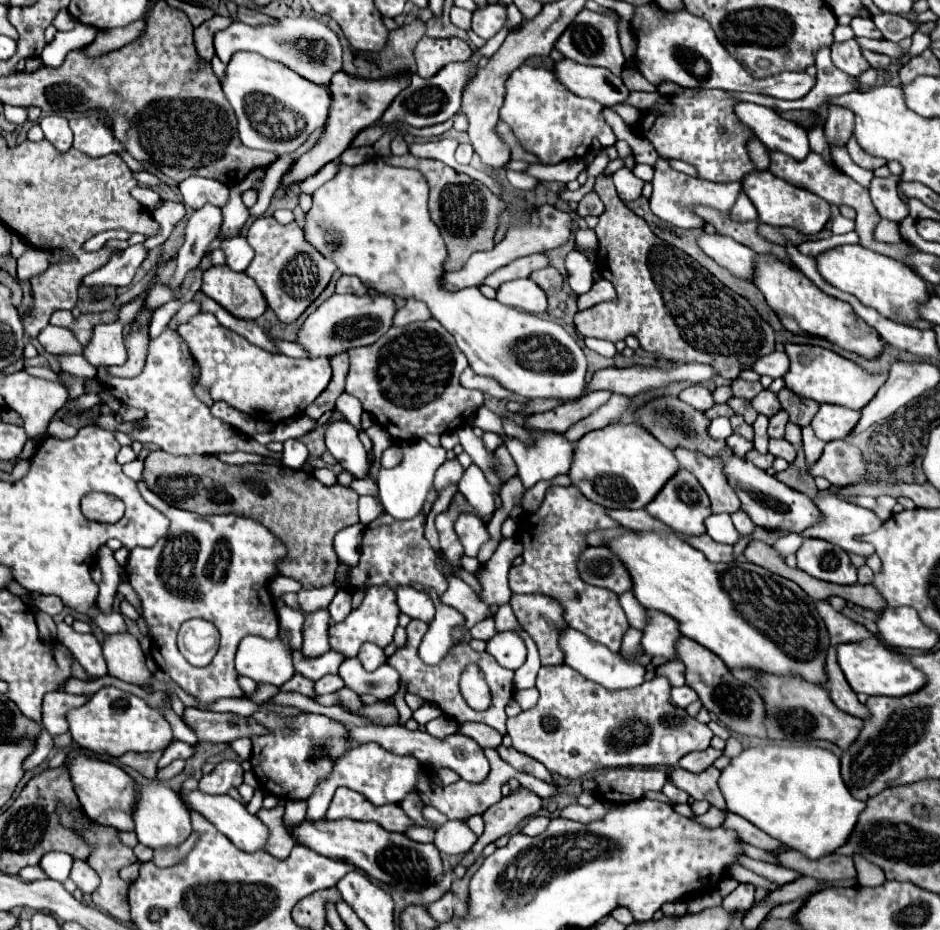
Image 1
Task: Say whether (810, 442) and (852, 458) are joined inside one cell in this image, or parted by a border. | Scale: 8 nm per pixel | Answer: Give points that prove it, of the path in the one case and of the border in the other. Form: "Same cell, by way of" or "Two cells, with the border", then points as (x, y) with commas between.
Two cells, with the border (809, 464), (815, 464), (815, 462), (820, 458), (820, 455), (823, 453), (825, 447), (825, 442)

